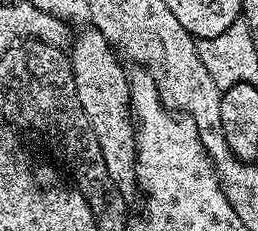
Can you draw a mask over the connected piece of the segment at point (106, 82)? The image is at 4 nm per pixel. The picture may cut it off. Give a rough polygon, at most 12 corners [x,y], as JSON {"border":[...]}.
{"border":[[99,30],[68,46],[110,179],[137,185],[127,71]]}

